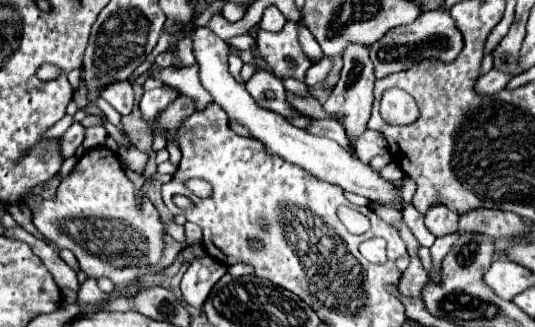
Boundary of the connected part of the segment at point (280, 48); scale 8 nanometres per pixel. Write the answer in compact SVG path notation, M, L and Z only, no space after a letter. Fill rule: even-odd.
M286 21L286 25L282 27L282 31L264 31L264 29L260 29L260 41L258 43L260 43L260 57L270 65L270 73L274 77L278 77L278 79L294 77L294 79L298 79L298 81L304 83L306 71L312 67L312 63L306 57L306 53L302 51L302 45L298 41L298 29L300 29L300 25L294 23L294 21ZM284 57L292 57L296 61L296 69L294 71L284 63Z

